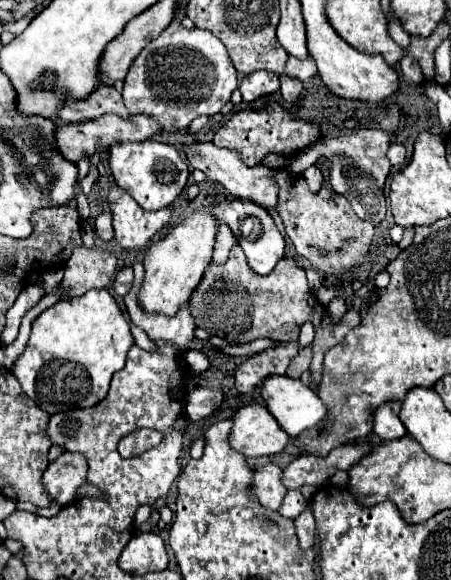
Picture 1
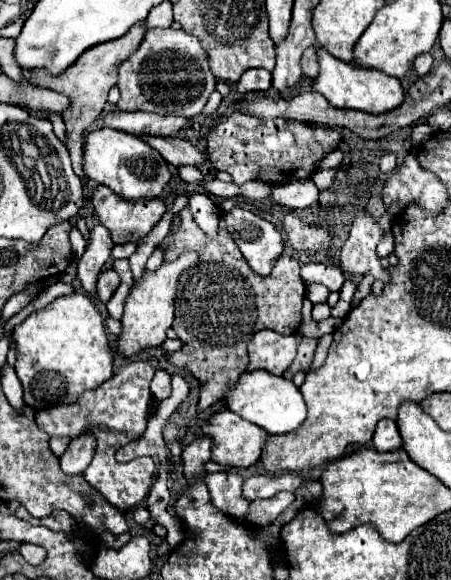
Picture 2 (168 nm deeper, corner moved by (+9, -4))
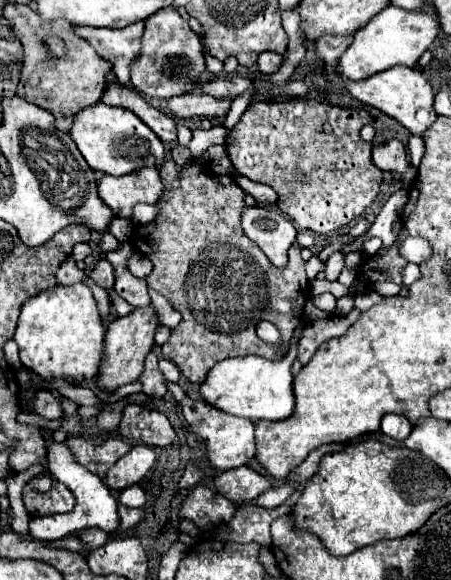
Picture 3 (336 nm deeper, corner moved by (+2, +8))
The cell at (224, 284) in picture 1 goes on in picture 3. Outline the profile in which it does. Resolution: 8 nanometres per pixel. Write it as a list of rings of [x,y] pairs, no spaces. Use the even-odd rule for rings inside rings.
[[[165,160],[161,164],[161,180],[165,184],[165,190],[161,200],[155,204],[159,208],[159,214],[153,222],[135,226],[129,238],[129,244],[153,262],[153,272],[147,276],[147,286],[169,298],[173,308],[183,316],[177,328],[171,330],[169,340],[161,346],[163,356],[167,360],[173,360],[183,376],[187,376],[195,384],[201,384],[217,362],[231,356],[255,354],[267,360],[281,360],[285,352],[275,352],[275,346],[265,344],[261,338],[257,338],[255,328],[259,322],[267,320],[279,328],[283,342],[289,342],[289,338],[293,338],[293,330],[303,316],[303,304],[309,296],[309,280],[305,276],[301,248],[293,244],[289,250],[289,264],[285,268],[275,268],[261,252],[261,248],[243,234],[241,212],[247,206],[243,200],[245,192],[235,184],[233,176],[213,174],[207,172],[207,166],[197,164],[183,168],[175,166],[175,160]]]

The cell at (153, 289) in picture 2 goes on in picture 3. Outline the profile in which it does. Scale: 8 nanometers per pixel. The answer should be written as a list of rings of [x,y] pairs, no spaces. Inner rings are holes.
[[[153,306],[147,308],[137,308],[133,314],[125,316],[125,318],[115,318],[109,326],[107,326],[107,334],[105,334],[105,346],[103,346],[103,358],[101,358],[101,366],[99,366],[99,374],[97,374],[97,386],[105,392],[113,392],[123,384],[135,382],[141,372],[143,372],[143,360],[145,356],[151,352],[153,348],[153,334],[159,326],[159,318],[153,310]]]

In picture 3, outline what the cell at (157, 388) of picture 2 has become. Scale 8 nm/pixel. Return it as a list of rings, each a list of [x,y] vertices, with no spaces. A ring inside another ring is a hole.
[[[169,384],[169,390],[177,404],[181,406],[181,412],[191,426],[191,430],[201,438],[201,442],[207,448],[207,462],[217,468],[217,470],[231,470],[247,464],[255,456],[255,424],[249,422],[247,418],[237,418],[229,416],[221,410],[213,410],[209,404],[203,400],[191,400],[177,384]]]

